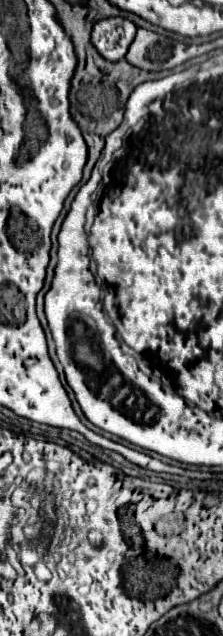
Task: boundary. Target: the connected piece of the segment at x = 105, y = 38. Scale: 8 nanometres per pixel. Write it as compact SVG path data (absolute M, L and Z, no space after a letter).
M104 18L96 22L92 30L92 44L104 54L104 58L116 62L128 54L128 48L136 36L136 24L130 18Z

